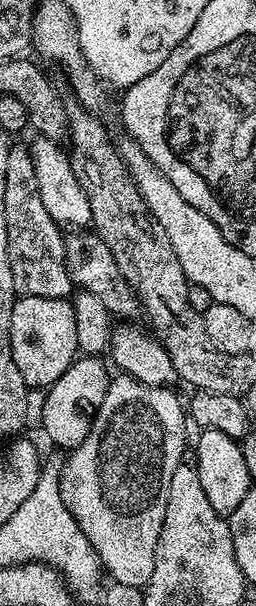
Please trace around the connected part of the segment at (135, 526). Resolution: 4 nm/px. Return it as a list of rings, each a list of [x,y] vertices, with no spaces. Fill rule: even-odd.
[[[116,374],[105,393],[105,401],[101,401],[101,409],[95,411],[95,419],[91,423],[91,428],[85,437],[85,441],[81,441],[81,445],[70,448],[68,455],[71,456],[68,457],[67,464],[65,462],[62,464],[59,477],[61,497],[69,511],[73,513],[77,525],[81,525],[81,533],[85,533],[85,537],[89,537],[89,545],[93,545],[100,563],[103,564],[104,572],[116,583],[140,589],[146,588],[147,582],[153,577],[155,558],[157,557],[157,541],[161,537],[161,529],[165,521],[165,505],[169,497],[169,481],[173,481],[173,472],[177,470],[177,465],[184,462],[185,459],[183,446],[187,443],[189,419],[185,414],[184,400],[182,403],[171,390],[170,386],[150,387],[141,381],[137,381],[131,375]]]

